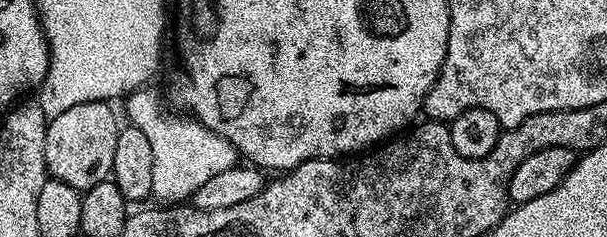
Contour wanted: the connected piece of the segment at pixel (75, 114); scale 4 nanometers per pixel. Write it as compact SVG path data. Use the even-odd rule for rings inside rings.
M105 100L84 102L80 106L72 106L72 110L64 110L64 114L53 117L47 123L44 158L47 173L53 179L83 194L92 186L111 179L120 123L117 114L110 108L113 107Z

